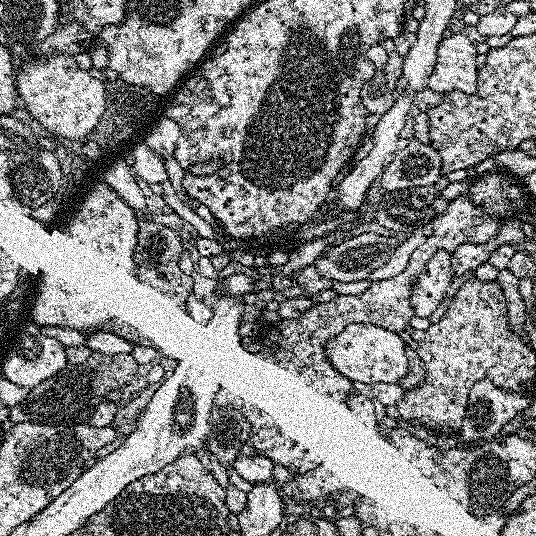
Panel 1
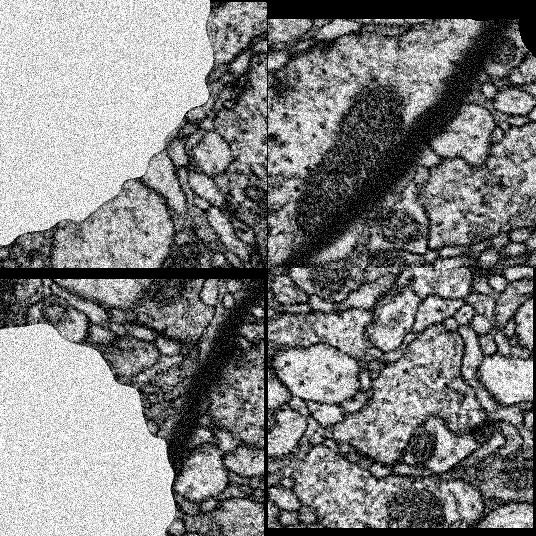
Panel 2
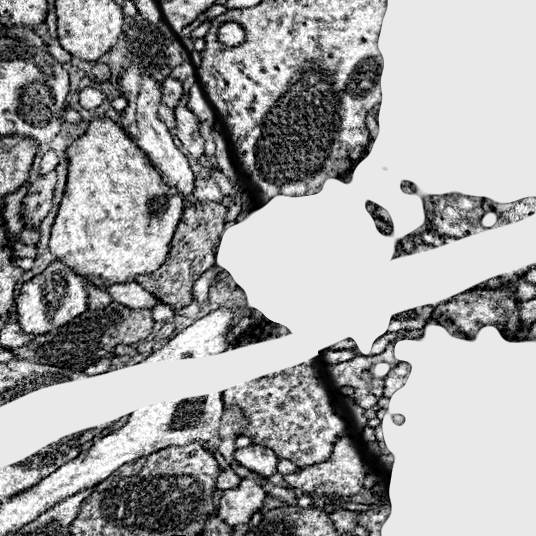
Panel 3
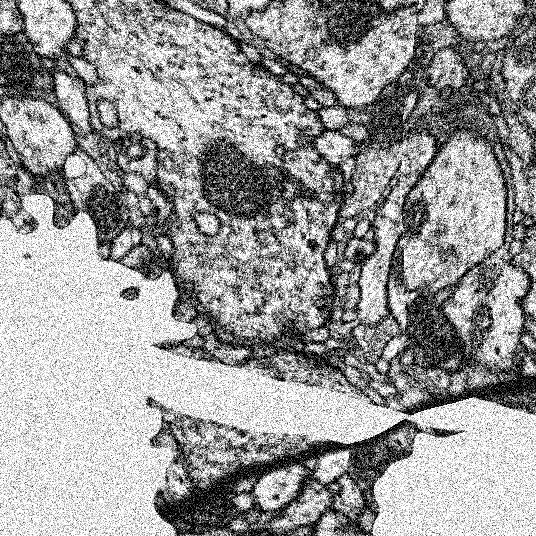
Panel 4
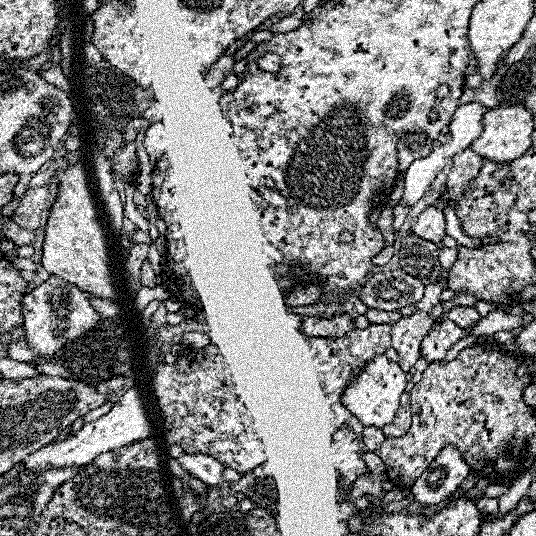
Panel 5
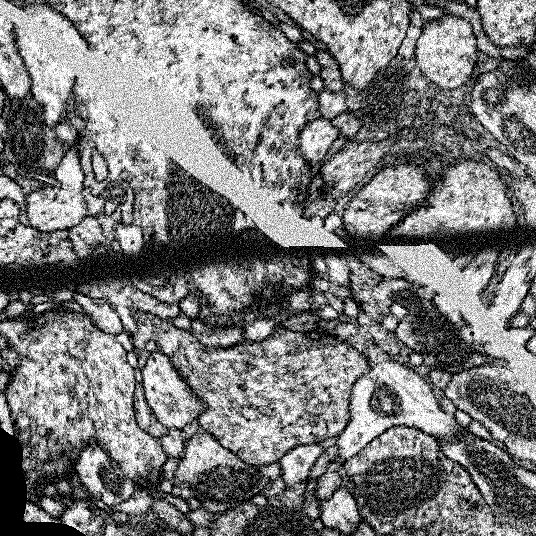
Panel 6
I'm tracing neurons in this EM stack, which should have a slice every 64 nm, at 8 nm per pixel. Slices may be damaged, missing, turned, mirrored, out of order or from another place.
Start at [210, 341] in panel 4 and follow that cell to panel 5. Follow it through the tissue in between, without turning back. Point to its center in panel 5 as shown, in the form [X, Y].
[318, 327]

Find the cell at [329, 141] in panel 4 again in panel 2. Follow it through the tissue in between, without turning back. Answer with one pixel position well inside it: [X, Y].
[209, 158]

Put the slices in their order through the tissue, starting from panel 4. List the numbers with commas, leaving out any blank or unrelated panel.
4, 6, 5, 3, 1, 2

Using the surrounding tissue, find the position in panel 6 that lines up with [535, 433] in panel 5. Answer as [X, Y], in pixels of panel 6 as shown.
[12, 407]

